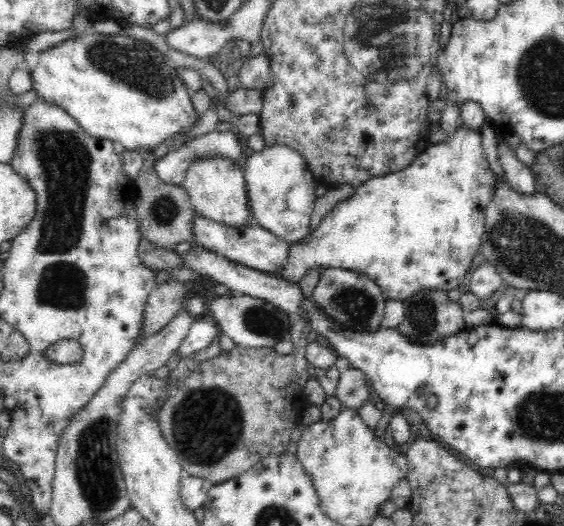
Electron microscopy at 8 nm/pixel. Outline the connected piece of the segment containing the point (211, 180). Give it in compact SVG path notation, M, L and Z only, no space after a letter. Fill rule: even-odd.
M208 152L198 156L186 170L185 180L181 188L188 194L196 216L215 220L228 226L242 226L242 224L256 225L248 210L248 198L244 171L241 162L230 160L219 152Z

